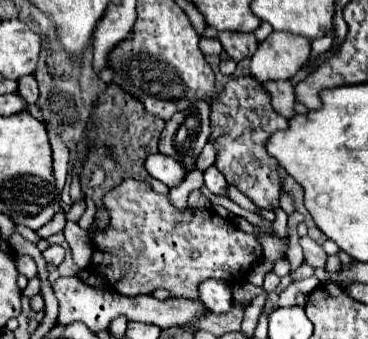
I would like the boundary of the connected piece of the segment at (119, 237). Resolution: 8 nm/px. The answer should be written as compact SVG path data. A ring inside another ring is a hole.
M134 178L122 180L116 188L108 190L102 198L104 208L108 210L112 222L106 228L92 234L92 258L90 270L98 276L104 276L108 286L124 296L138 296L138 294L152 294L156 288L164 288L170 292L170 298L186 298L186 300L200 300L198 286L204 280L216 278L224 282L232 282L234 276L242 274L248 266L254 266L262 258L262 248L254 234L246 234L238 230L232 222L220 218L214 210L196 210L184 208L178 210L172 206L166 194L158 194L148 186L148 182L140 182ZM192 252L198 252L198 258L192 258Z

